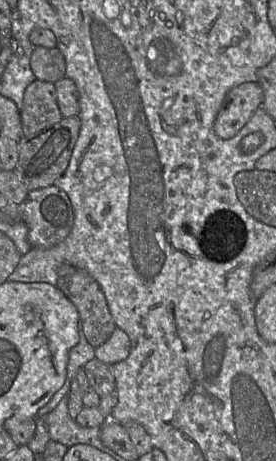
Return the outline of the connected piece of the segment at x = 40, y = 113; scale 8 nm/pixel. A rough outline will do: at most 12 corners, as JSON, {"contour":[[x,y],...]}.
{"contour":[[36,79],[25,90],[23,137],[31,139],[62,114],[55,85]]}

